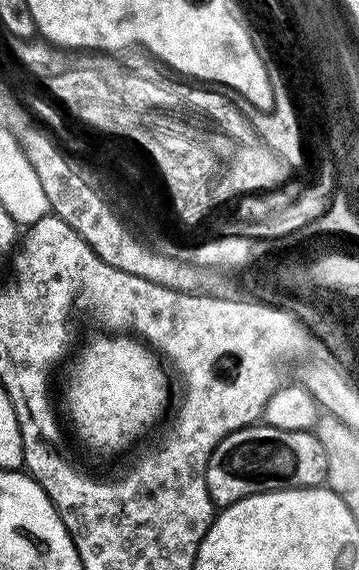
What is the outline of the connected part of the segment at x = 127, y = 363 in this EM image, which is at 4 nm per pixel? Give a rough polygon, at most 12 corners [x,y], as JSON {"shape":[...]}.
{"shape":[[143,340],[71,357],[62,412],[112,456],[165,419],[170,372]]}

